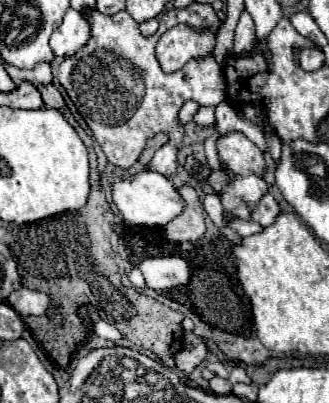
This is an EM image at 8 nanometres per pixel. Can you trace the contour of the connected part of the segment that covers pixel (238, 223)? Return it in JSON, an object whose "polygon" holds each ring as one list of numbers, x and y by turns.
{"polygon":[[229,217,229,219,225,221,225,225,227,225,229,229,233,229,239,237,247,237,247,235,259,233,259,229,263,229,259,223,247,221,247,219,241,219,241,217]]}

